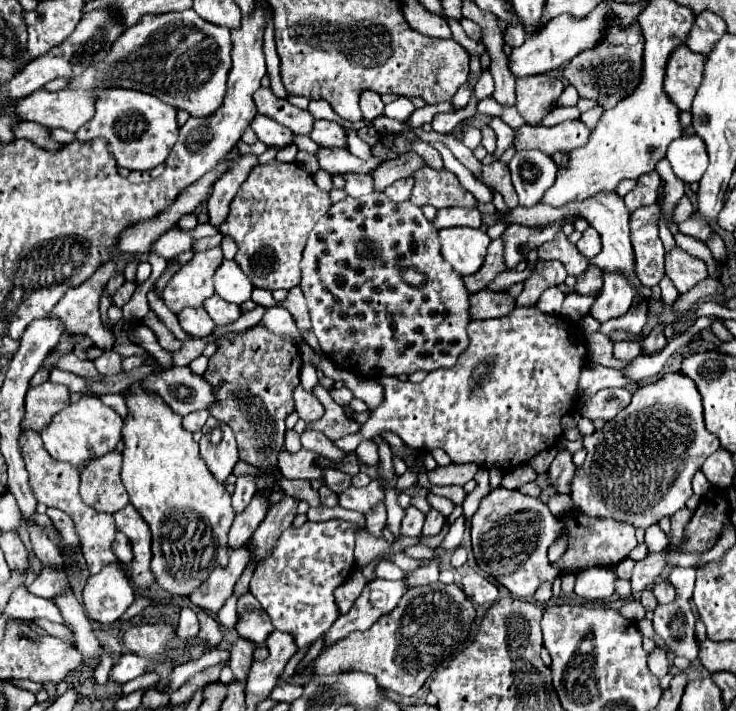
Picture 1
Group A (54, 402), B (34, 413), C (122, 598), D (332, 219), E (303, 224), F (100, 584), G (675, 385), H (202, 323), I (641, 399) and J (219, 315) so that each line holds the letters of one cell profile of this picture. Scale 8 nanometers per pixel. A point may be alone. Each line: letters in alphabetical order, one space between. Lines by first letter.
A B
C F
D
E
G I
H
J

